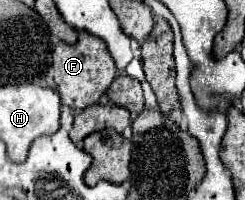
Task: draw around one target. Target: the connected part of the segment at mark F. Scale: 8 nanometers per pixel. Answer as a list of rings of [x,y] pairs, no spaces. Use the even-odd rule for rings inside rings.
[[[79,32],[77,44],[59,42],[53,50],[53,64],[47,70],[47,86],[59,92],[61,102],[73,110],[83,110],[91,104],[97,104],[101,94],[109,88],[117,74],[117,66],[103,40],[89,32]],[[111,78],[111,80],[107,80]]]

